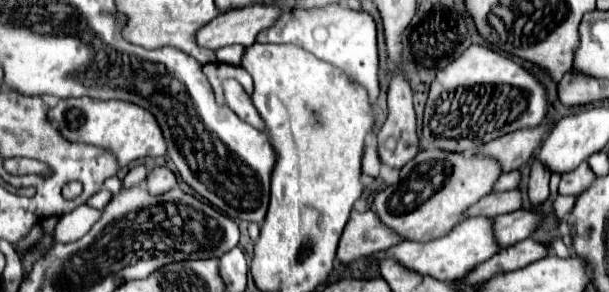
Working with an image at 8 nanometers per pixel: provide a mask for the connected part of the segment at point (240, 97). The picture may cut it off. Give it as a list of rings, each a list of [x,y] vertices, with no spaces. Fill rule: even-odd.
[[[225,79],[223,81],[223,91],[225,91],[227,105],[237,113],[237,117],[241,117],[243,121],[247,121],[255,129],[265,131],[265,125],[263,125],[259,113],[251,105],[251,97],[245,93],[245,89],[235,79]]]

